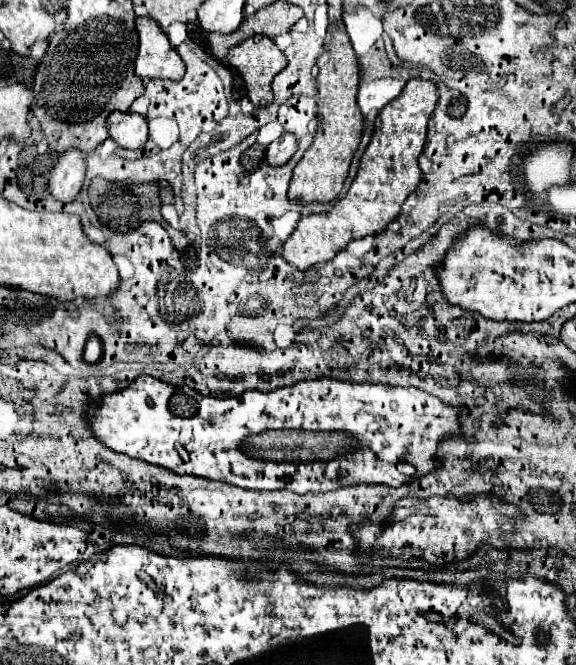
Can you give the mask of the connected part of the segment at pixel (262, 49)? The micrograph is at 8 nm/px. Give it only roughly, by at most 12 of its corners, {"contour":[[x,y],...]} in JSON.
{"contour":[[254,35],[228,51],[254,107],[268,107],[286,57]]}

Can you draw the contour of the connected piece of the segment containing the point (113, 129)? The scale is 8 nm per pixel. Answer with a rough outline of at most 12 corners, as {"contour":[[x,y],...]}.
{"contour":[[110,113],[106,127],[124,149],[140,149],[148,123],[138,113]]}

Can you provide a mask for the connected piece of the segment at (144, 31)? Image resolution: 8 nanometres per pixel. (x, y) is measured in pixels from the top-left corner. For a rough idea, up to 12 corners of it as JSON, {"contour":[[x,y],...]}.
{"contour":[[150,17],[136,19],[136,75],[180,81],[184,61]]}

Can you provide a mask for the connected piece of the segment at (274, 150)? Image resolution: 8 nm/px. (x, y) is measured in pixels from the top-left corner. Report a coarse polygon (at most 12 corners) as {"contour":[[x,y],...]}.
{"contour":[[284,133],[266,147],[272,167],[284,165],[298,147],[296,137]]}

